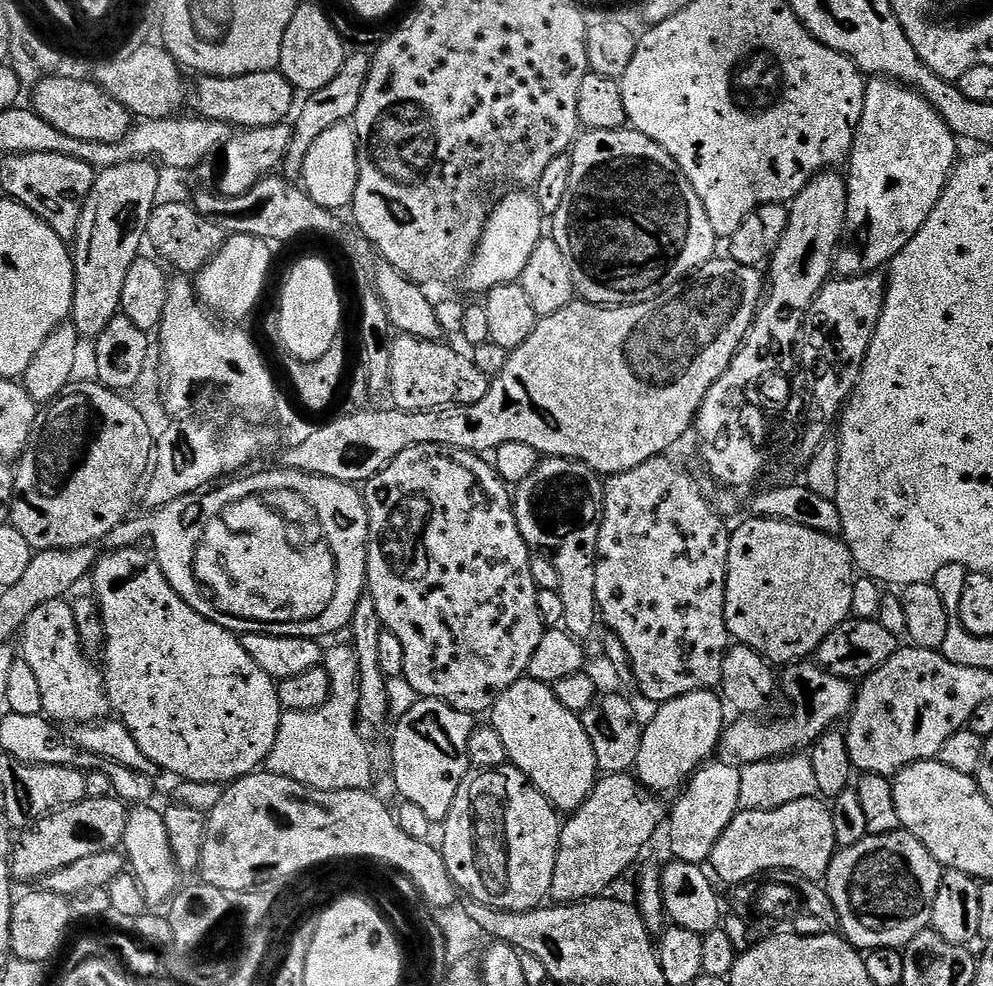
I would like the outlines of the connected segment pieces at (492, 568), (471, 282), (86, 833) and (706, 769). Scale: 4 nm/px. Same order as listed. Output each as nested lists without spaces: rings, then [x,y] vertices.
[[[422,444],[410,446],[398,454],[378,474],[374,474],[362,488],[364,505],[368,508],[368,578],[367,591],[374,598],[374,606],[378,606],[378,618],[385,629],[393,632],[402,642],[402,654],[406,654],[404,675],[402,677],[410,686],[414,686],[417,697],[426,700],[441,700],[454,710],[473,714],[491,713],[493,706],[514,686],[514,682],[525,679],[530,658],[534,658],[534,650],[538,650],[538,642],[542,642],[546,627],[542,614],[539,613],[537,586],[534,574],[530,574],[530,558],[533,553],[518,530],[518,522],[514,511],[514,496],[509,485],[500,479],[495,467],[488,464],[483,455],[467,452],[454,446],[438,446]]]
[[[531,191],[508,193],[488,216],[480,244],[466,273],[469,290],[487,294],[497,284],[519,281],[522,270],[526,270],[526,262],[530,262],[530,254],[534,254],[542,239],[540,227],[543,224],[545,227],[545,217],[540,215],[540,207]]]
[[[115,795],[97,800],[84,799],[69,808],[57,808],[55,812],[47,815],[42,820],[23,829],[19,833],[12,850],[12,875],[17,881],[36,880],[43,881],[54,870],[62,870],[62,866],[70,866],[70,862],[79,862],[89,854],[102,854],[106,850],[117,850],[123,842],[123,835],[127,828],[127,818],[130,808],[123,800]]]
[[[709,759],[703,763],[691,779],[684,784],[676,797],[676,805],[671,805],[666,816],[666,832],[668,828],[668,848],[675,859],[685,860],[691,864],[703,865],[712,856],[714,846],[722,838],[736,813],[741,810],[740,795],[742,794],[741,769],[727,759]]]

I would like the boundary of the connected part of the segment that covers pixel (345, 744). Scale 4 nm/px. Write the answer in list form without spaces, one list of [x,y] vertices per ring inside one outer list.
[[[347,643],[337,648],[328,648],[324,653],[322,667],[330,678],[330,698],[318,710],[305,712],[284,712],[280,718],[278,734],[274,738],[274,750],[270,750],[266,761],[267,771],[278,774],[282,778],[290,778],[294,782],[302,782],[302,786],[310,786],[314,790],[358,790],[367,789],[372,780],[372,756],[368,753],[368,744],[360,737],[361,725],[356,718],[358,710],[358,694],[360,693],[360,671],[355,651]]]

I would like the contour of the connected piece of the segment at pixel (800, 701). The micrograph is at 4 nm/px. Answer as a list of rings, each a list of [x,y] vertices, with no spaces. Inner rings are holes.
[[[797,662],[791,666],[785,667],[783,669],[783,672],[782,672],[782,692],[785,692],[785,694],[788,695],[788,700],[790,703],[792,703],[792,709],[790,709],[789,712],[785,714],[785,716],[778,717],[777,720],[760,720],[764,718],[757,718],[755,715],[752,714],[744,714],[741,715],[739,718],[736,718],[740,720],[734,721],[733,724],[731,721],[731,723],[729,723],[727,727],[725,727],[723,731],[723,736],[720,739],[719,747],[718,747],[719,751],[723,753],[723,755],[727,757],[729,761],[735,762],[737,765],[740,766],[745,766],[747,764],[760,763],[763,760],[774,760],[776,759],[776,757],[790,756],[799,753],[801,750],[811,749],[812,745],[816,743],[816,739],[819,738],[821,734],[829,730],[835,729],[837,725],[839,725],[836,723],[838,723],[840,719],[841,719],[840,720],[841,723],[841,721],[843,721],[845,717],[847,717],[849,713],[851,713],[852,705],[854,703],[853,681],[843,680],[842,678],[838,678],[834,674],[830,674],[828,671],[826,671],[825,668],[820,667],[820,665],[815,662]]]

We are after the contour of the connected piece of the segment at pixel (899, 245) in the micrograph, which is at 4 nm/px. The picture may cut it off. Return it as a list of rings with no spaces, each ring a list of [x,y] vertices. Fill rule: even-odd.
[[[872,78],[864,85],[864,109],[862,110],[862,118],[856,127],[856,137],[852,143],[852,153],[849,154],[846,161],[846,179],[848,182],[848,219],[849,225],[857,224],[860,228],[865,228],[868,233],[865,234],[864,240],[860,240],[856,244],[856,248],[848,248],[839,253],[834,260],[834,268],[837,273],[843,274],[845,277],[854,276],[863,273],[865,270],[876,270],[879,264],[887,265],[892,257],[897,256],[906,245],[910,242],[910,238],[914,238],[914,234],[918,234],[918,230],[926,222],[926,218],[930,218],[930,210],[934,210],[934,206],[938,202],[938,198],[944,193],[944,187],[948,184],[948,178],[952,174],[953,168],[958,163],[958,155],[956,156],[956,143],[958,137],[956,133],[950,130],[950,126],[939,116],[934,110],[934,106],[930,106],[930,102],[920,95],[915,88],[907,87],[897,81],[887,78]]]

